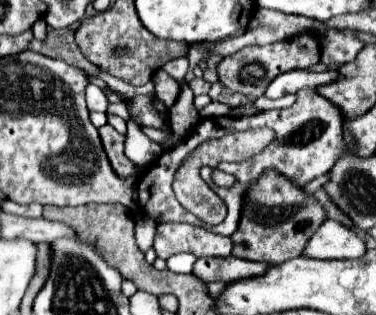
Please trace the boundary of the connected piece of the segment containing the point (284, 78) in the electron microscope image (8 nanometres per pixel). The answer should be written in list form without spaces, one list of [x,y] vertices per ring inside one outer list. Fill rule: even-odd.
[[[291,70],[291,72],[285,72],[285,74],[279,74],[267,88],[265,96],[275,100],[275,98],[281,98],[285,94],[293,94],[301,88],[317,88],[321,84],[327,84],[327,82],[333,82],[337,80],[337,72],[331,70],[331,72],[307,72],[307,70]]]

